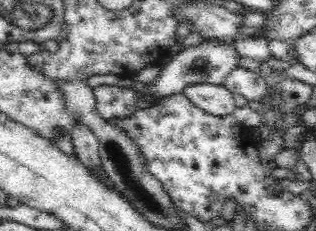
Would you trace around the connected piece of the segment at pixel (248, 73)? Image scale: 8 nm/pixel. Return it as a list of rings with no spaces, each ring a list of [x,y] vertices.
[[[241,66],[233,68],[223,80],[222,86],[232,94],[239,93],[248,101],[260,101],[266,94],[263,76]]]

